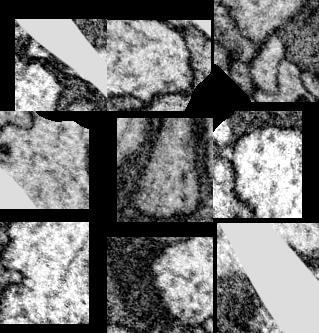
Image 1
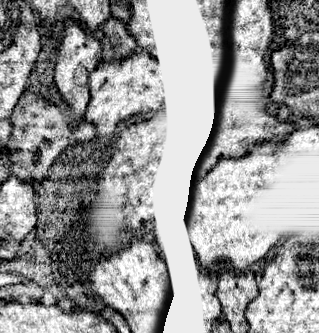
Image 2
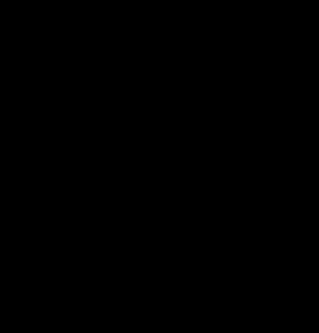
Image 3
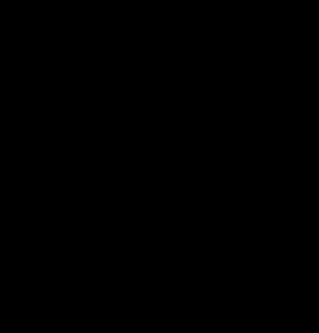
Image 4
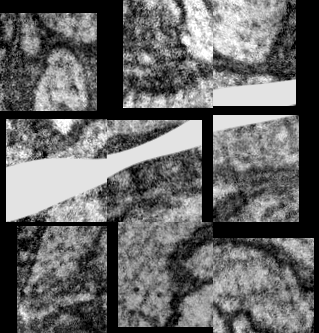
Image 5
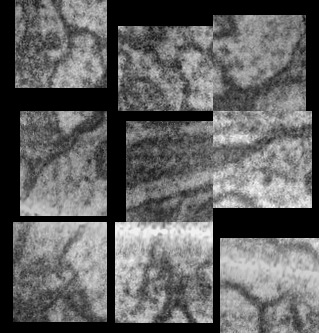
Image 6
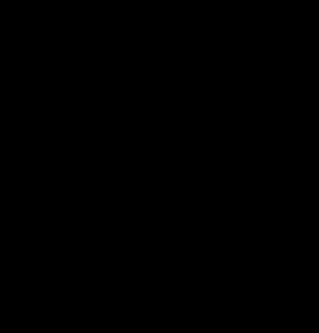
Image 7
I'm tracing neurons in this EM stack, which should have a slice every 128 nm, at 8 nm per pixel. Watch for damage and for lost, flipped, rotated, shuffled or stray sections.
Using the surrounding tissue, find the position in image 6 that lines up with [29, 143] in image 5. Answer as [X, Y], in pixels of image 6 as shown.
[39, 148]

